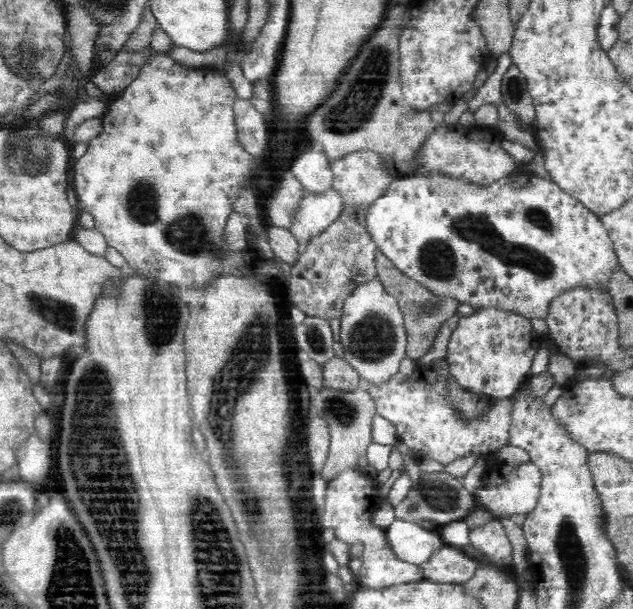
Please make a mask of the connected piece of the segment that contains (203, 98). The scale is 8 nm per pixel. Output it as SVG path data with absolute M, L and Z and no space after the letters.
M155 54L144 61L137 79L125 87L125 91L109 101L107 111L101 116L103 131L88 141L85 154L74 162L71 175L71 186L78 199L77 213L88 211L94 217L94 227L106 239L109 247L115 247L126 259L130 267L140 275L150 277L155 281L167 282L167 285L177 285L180 288L194 288L203 290L213 279L225 274L227 271L245 271L248 268L248 253L239 251L231 256L226 253L224 245L224 229L226 221L233 213L232 205L236 200L238 191L246 185L255 170L259 160L249 155L238 143L237 128L233 104L237 99L237 92L228 80L225 72L195 70L182 66L167 54Z

